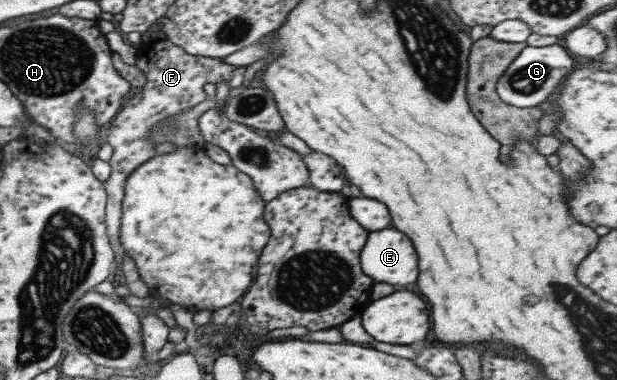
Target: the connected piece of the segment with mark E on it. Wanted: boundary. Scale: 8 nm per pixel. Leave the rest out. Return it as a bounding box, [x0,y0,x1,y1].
[360,231,416,285]

